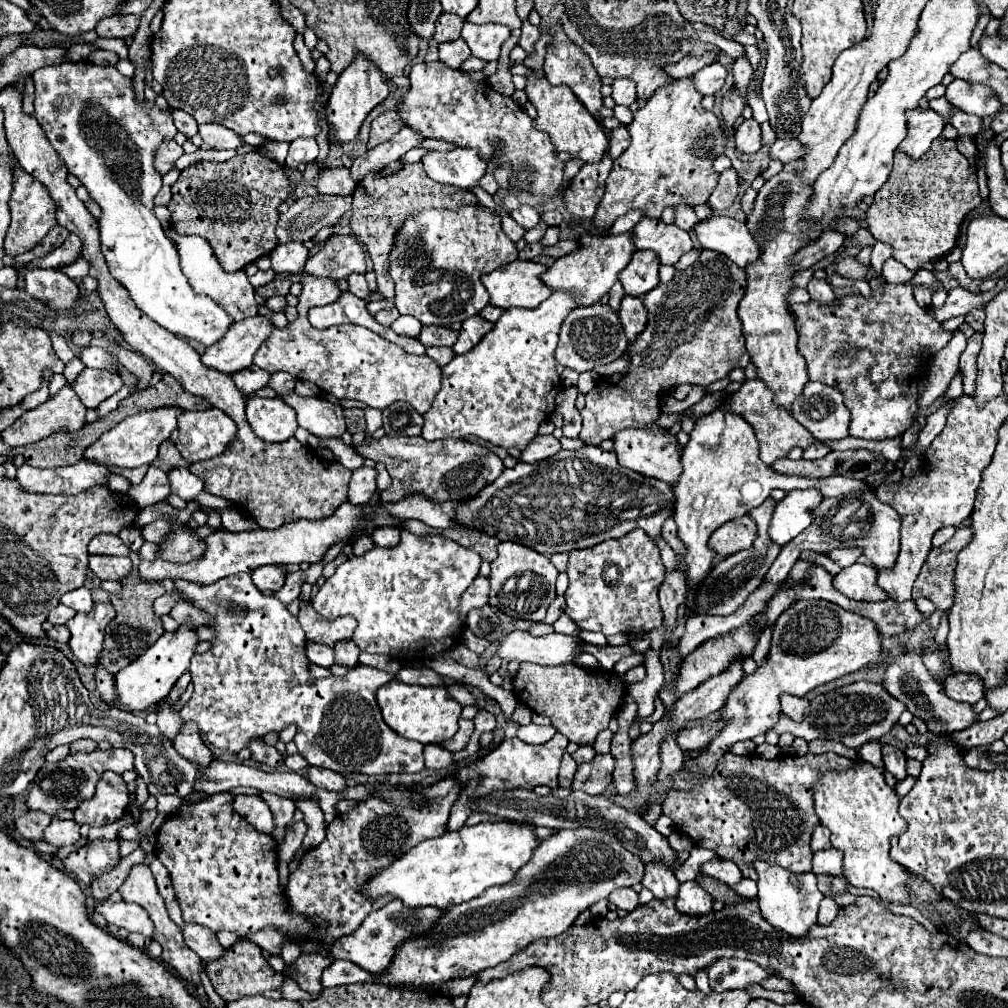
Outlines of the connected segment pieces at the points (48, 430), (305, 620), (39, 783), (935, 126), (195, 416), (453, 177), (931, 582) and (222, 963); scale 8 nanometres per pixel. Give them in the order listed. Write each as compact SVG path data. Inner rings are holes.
M65 384L55 396L51 396L45 404L41 404L39 408L35 410L29 410L25 412L13 426L9 426L7 430L3 430L3 442L9 444L9 446L25 446L25 444L31 444L31 442L37 442L53 432L59 432L59 430L65 430L65 432L75 432L79 430L81 426L85 426L85 404L79 400L79 396L75 394L73 386L71 384Z
M303 604L297 616L301 628L305 630L307 640L319 642L325 646L335 646L341 640L349 640L353 636L353 630L357 628L357 620L351 616L341 616L337 620L325 620L321 618L311 604Z
M109 748L105 752L95 750L89 754L69 756L57 764L45 764L45 768L41 768L37 778L33 780L33 786L27 794L27 808L29 810L43 810L51 816L55 816L55 812L61 808L73 810L81 800L91 798L97 778L101 778L103 772L111 770L111 772L123 774L125 770L131 770L131 768L133 768L133 752L125 750L125 748Z
M931 108L907 110L905 116L907 116L907 136L897 150L901 150L913 160L919 160L929 150L931 142L941 136L945 120L939 114L935 114Z
M219 408L183 412L175 446L187 462L197 462L223 454L233 444L235 436L235 422Z
M455 148L451 152L427 152L427 156L423 158L423 166L431 180L439 184L453 184L463 190L479 186L479 180L487 172L487 162L477 154L477 150L471 148Z
M969 526L957 528L953 538L949 538L943 546L931 548L919 580L913 586L913 598L927 598L939 610L949 610L955 598L953 590L953 566L957 566L957 552L965 542L969 542L973 534L969 534Z
M237 942L233 944L229 950L225 950L225 954L217 960L205 962L205 972L215 988L215 992L225 1000L239 1000L243 996L265 996L265 998L273 998L279 1000L281 998L281 982L283 976L277 974L267 960L263 960L261 956L261 948L253 942Z

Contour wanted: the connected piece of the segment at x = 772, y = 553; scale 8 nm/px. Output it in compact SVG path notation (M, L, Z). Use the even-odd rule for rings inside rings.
M767 498L761 506L757 506L757 510L751 510L749 512L749 516L755 518L755 524L759 528L759 534L757 534L753 546L749 550L741 550L737 554L727 556L723 562L719 562L709 572L709 576L705 578L705 582L699 588L697 606L695 606L693 614L719 614L719 616L733 614L749 598L749 594L759 588L759 584L763 582L763 576L767 574L767 570L771 568L773 560L777 558L777 554L781 550L767 536L767 528L769 528L769 518L773 514L773 506L775 506L775 500L773 498Z

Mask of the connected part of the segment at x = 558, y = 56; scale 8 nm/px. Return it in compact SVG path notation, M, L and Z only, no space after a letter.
M559 26L555 38L547 46L543 70L545 78L553 86L569 86L573 94L587 106L587 110L597 116L597 110L601 108L601 78L593 70L589 56L581 54L581 50L577 50L577 46L565 38Z

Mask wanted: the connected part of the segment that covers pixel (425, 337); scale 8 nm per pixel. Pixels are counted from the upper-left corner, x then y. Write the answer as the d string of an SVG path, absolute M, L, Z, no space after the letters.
M423 326L419 340L423 346L453 346L459 338L459 330L441 328L441 326Z

